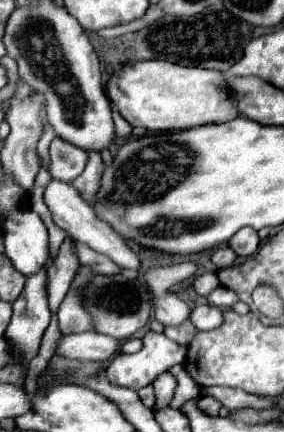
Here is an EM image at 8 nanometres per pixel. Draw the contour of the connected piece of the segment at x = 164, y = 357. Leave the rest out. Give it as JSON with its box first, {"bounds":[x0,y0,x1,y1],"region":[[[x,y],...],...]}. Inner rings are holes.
{"bounds":[106,330,186,390],"region":[[[150,330],[142,342],[144,346],[140,352],[128,356],[118,354],[112,360],[106,374],[114,384],[140,390],[152,384],[160,372],[166,372],[168,368],[184,362],[186,348],[168,340],[164,334]]]}

